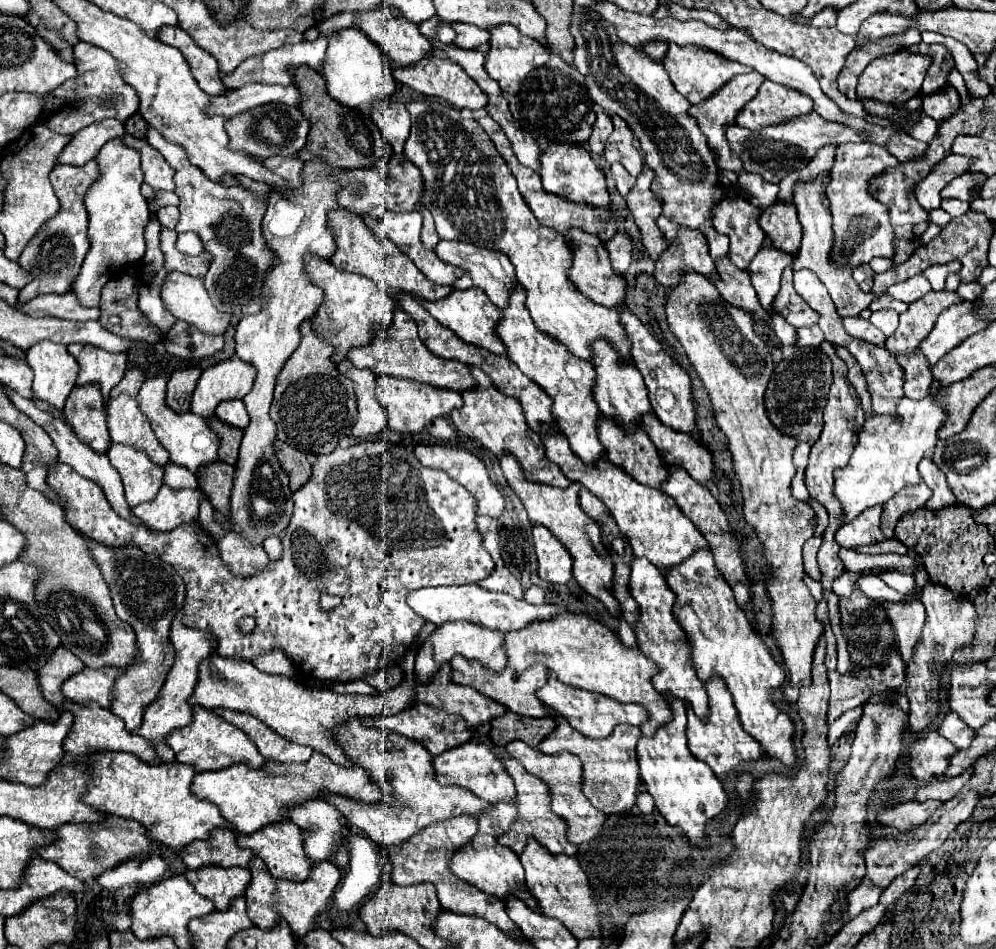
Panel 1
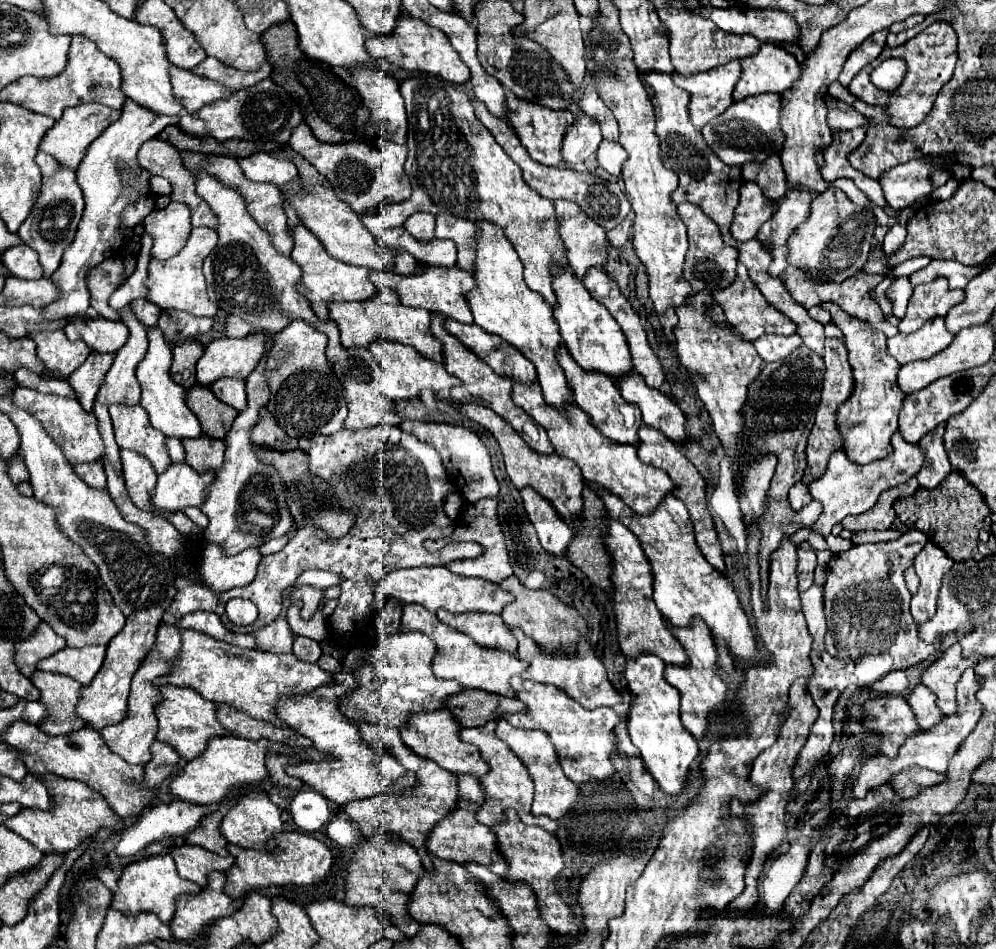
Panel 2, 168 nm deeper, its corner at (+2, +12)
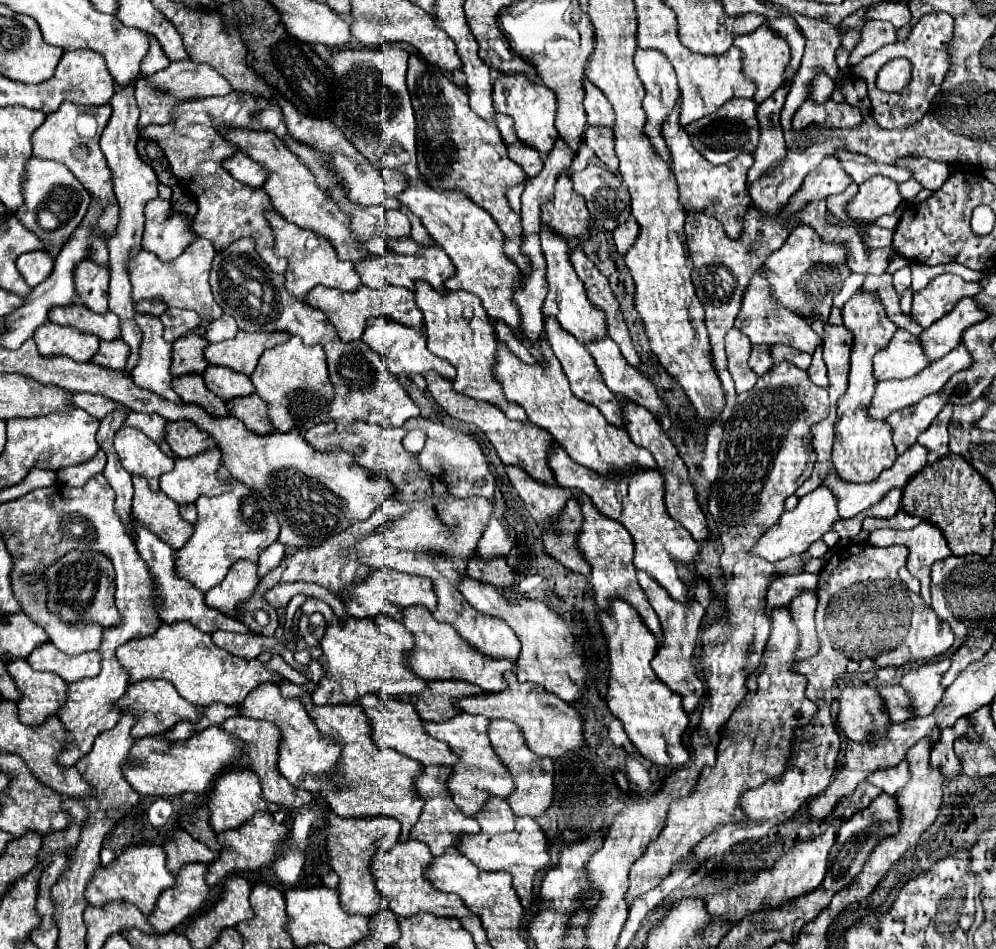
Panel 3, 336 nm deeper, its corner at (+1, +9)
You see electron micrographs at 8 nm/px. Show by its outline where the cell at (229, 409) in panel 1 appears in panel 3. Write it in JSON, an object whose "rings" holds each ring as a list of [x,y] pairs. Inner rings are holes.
{"rings":[[[206,367],[202,377],[206,381],[206,387],[212,393],[216,393],[222,401],[232,401],[232,399],[238,399],[238,397],[248,397],[250,393],[254,393],[250,377],[246,377],[242,373],[234,373],[232,369]]]}

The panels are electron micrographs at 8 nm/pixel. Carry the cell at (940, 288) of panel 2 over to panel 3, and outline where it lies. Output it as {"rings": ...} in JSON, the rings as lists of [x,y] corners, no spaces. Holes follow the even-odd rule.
{"rings":[[[938,275],[912,299],[912,319],[928,329],[934,321],[944,317],[964,297],[976,297],[980,291],[978,283],[968,283],[958,275]]]}

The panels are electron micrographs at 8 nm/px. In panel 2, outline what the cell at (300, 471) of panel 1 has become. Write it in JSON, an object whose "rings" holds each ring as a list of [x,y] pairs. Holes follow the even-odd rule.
{"rings":[[[261,408],[261,412],[259,412],[259,420],[257,420],[255,428],[251,430],[251,442],[259,444],[259,446],[279,448],[279,450],[295,450],[297,448],[297,440],[289,438],[277,426],[275,418],[269,414],[267,408]]]}

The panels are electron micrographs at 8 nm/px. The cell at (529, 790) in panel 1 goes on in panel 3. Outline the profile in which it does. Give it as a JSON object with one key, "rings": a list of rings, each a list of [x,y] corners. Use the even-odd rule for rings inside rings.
{"rings":[[[464,711],[446,723],[424,721],[424,729],[432,737],[446,741],[452,747],[452,751],[460,757],[460,761],[454,765],[454,773],[448,781],[448,787],[452,791],[454,803],[464,811],[466,817],[476,817],[480,811],[484,811],[488,799],[492,797],[508,799],[508,795],[512,795],[512,791],[516,789],[512,775],[508,775],[508,769],[504,767],[504,763],[500,763],[496,751],[492,751],[488,739],[488,723],[490,719],[484,719],[480,715],[468,715]]]}

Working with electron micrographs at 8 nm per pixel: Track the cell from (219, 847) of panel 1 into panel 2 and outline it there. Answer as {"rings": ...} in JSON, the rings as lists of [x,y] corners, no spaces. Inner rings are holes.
{"rings":[[[221,812],[207,814],[197,824],[197,828],[187,834],[187,842],[195,844],[195,846],[203,846],[203,848],[207,848],[209,852],[215,852],[215,854],[229,854],[227,852],[227,840],[219,832],[221,818],[223,818]]]}

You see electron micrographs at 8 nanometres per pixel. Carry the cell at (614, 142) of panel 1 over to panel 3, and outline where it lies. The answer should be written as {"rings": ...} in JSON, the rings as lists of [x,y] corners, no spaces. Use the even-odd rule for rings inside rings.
{"rings":[[[588,79],[584,81],[584,107],[586,107],[586,121],[590,127],[612,127],[612,123],[616,121],[616,115],[612,111],[610,101],[604,97],[604,93],[594,87],[592,83],[588,83]]]}

